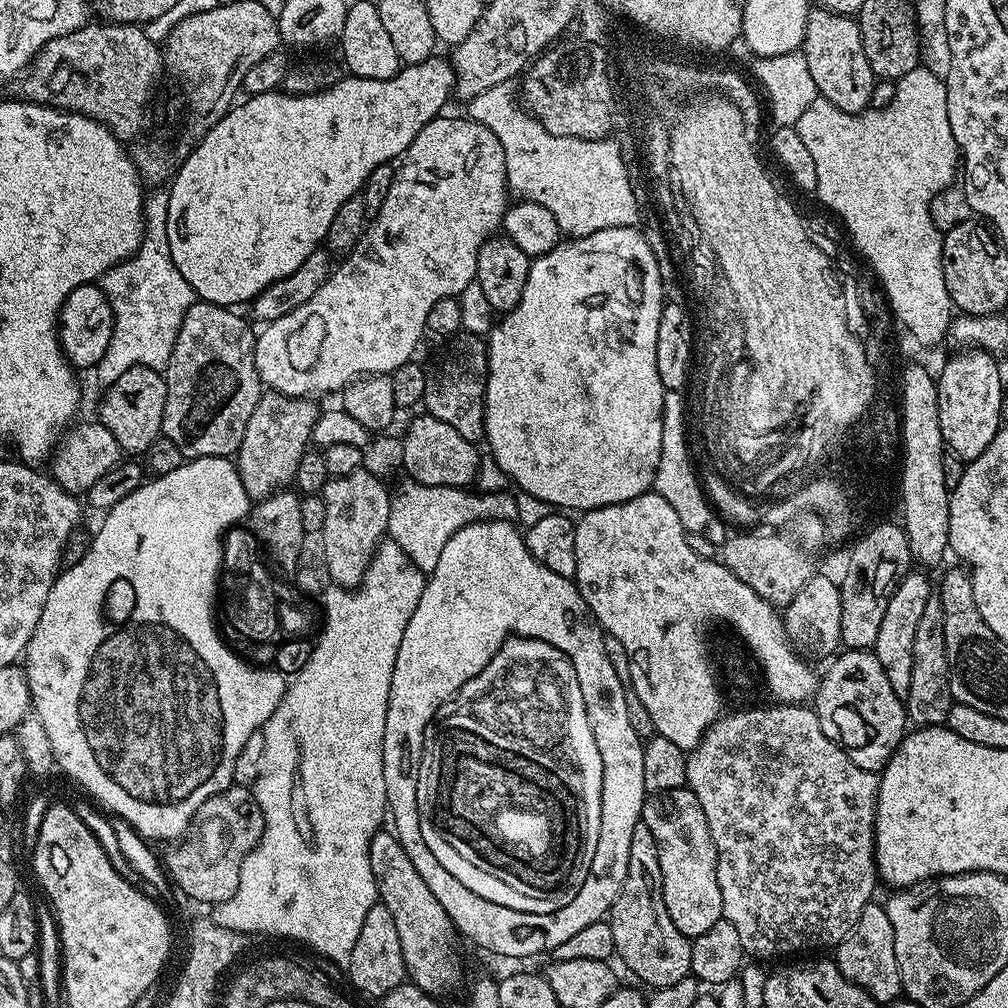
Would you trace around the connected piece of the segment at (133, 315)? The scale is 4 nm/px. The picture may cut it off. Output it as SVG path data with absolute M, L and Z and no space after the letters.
M155 189L145 197L144 238L138 251L129 260L116 264L102 276L100 285L110 302L115 328L106 354L94 369L99 387L105 388L126 374L136 365L156 371L167 367L182 318L196 302L196 295L186 278L174 266L170 256L169 238L166 233L166 216L169 213L167 189Z

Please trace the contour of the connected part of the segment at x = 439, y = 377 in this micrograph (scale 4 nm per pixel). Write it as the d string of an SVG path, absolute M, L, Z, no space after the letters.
M481 339L468 340L438 361L433 368L427 369L423 409L427 415L448 423L462 438L479 443L484 437L484 398L487 384L487 347Z

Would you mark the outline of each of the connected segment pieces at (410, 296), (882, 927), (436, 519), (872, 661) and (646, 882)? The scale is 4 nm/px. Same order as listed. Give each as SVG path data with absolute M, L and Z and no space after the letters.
M441 114L431 120L426 127L410 142L410 146L399 157L396 177L390 186L390 194L386 194L386 202L371 217L370 223L365 227L364 234L356 243L356 247L343 257L344 260L335 265L326 282L318 286L314 298L302 302L298 310L290 310L290 314L282 314L282 318L267 321L264 329L259 329L256 338L256 369L260 375L261 385L265 389L279 392L282 396L299 396L301 398L319 397L319 392L336 392L348 387L353 380L365 376L383 376L398 370L398 366L409 363L420 344L420 339L426 336L428 323L426 314L430 314L430 306L442 298L459 297L468 287L473 287L476 280L476 267L478 266L478 250L485 242L492 239L494 233L504 223L504 211L510 203L508 179L506 178L506 154L502 154L502 144L486 126L474 122L470 118L464 120L451 120L448 114Z
M870 902L864 907L854 930L850 930L841 944L835 945L834 959L846 979L862 986L862 990L875 998L877 1005L886 1006L901 999L904 987L898 970L898 954L894 954L894 926L890 926L887 907L876 903Z
M413 480L405 481L396 492L393 491L389 499L387 535L426 574L430 574L437 566L443 547L462 526L472 525L476 521L516 520L515 500L507 491L478 493L456 487L426 486Z
M844 650L828 666L829 668L819 677L814 697L814 711L822 726L822 734L826 734L826 738L843 748L850 762L854 762L854 766L862 766L862 770L879 774L904 741L906 729L909 727L905 701L898 694L894 694L894 686L890 686L886 670L882 670L882 662L878 662L875 651Z
M644 823L634 826L630 842L630 866L626 866L626 882L610 909L610 923L614 930L615 955L649 989L674 986L692 971L690 954L692 940L670 922L666 902L662 898L662 870L658 862L658 842Z

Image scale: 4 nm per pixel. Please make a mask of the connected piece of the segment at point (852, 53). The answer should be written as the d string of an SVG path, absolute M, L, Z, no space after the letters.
M813 7L806 22L802 55L823 99L843 112L863 112L869 107L878 77L870 70L870 62L866 62L860 26L853 17Z

